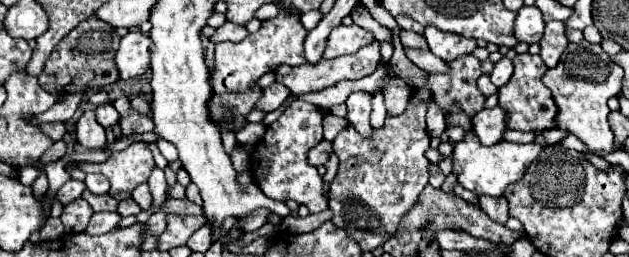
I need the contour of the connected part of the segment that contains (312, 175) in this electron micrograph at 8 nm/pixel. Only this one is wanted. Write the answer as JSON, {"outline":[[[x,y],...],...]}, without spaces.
{"outline":[[[301,99],[293,101],[285,113],[271,125],[271,133],[265,135],[251,153],[251,173],[259,189],[279,201],[295,199],[309,207],[311,213],[321,213],[327,209],[327,199],[323,193],[323,177],[307,161],[307,152],[323,140],[323,115],[317,105],[305,103]]]}

